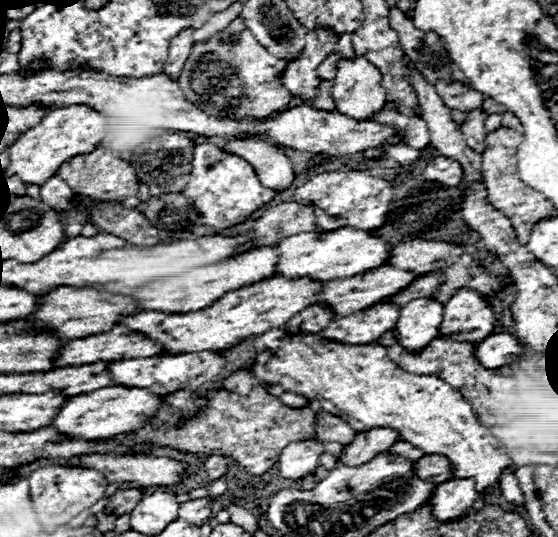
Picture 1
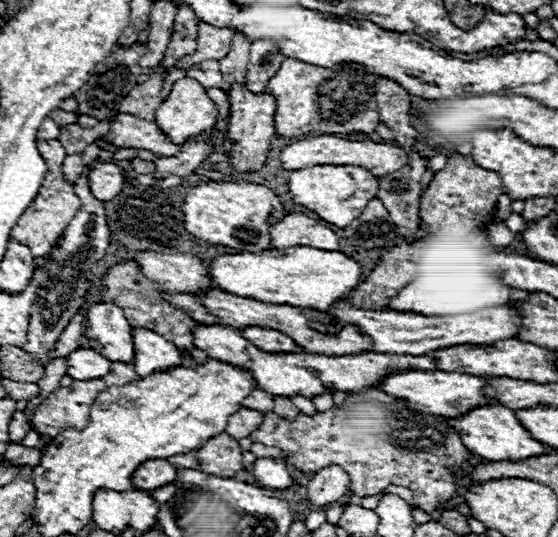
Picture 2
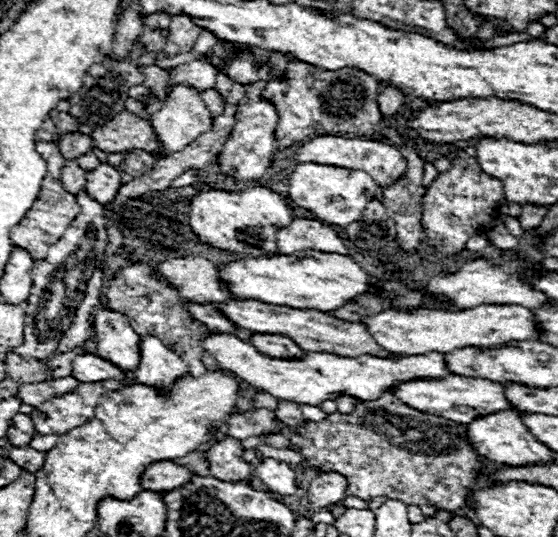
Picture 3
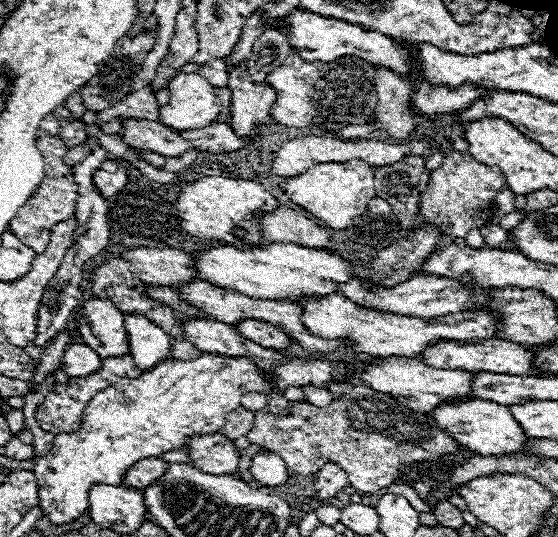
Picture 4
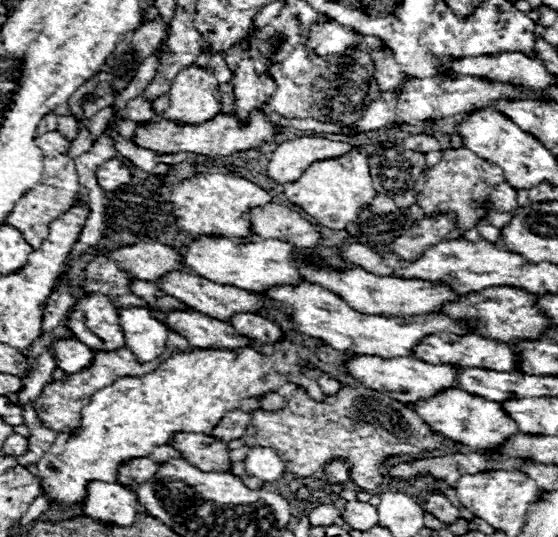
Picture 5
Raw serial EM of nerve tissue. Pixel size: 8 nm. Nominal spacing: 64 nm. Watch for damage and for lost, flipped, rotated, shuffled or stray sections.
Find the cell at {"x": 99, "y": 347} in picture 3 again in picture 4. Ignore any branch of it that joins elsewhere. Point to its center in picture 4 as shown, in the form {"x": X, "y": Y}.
{"x": 102, "y": 326}

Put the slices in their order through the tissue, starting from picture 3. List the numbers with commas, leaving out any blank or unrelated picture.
3, 2, 4, 5, 1

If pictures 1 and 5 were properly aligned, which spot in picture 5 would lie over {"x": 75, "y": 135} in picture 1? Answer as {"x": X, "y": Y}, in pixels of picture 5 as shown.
{"x": 482, "y": 135}

